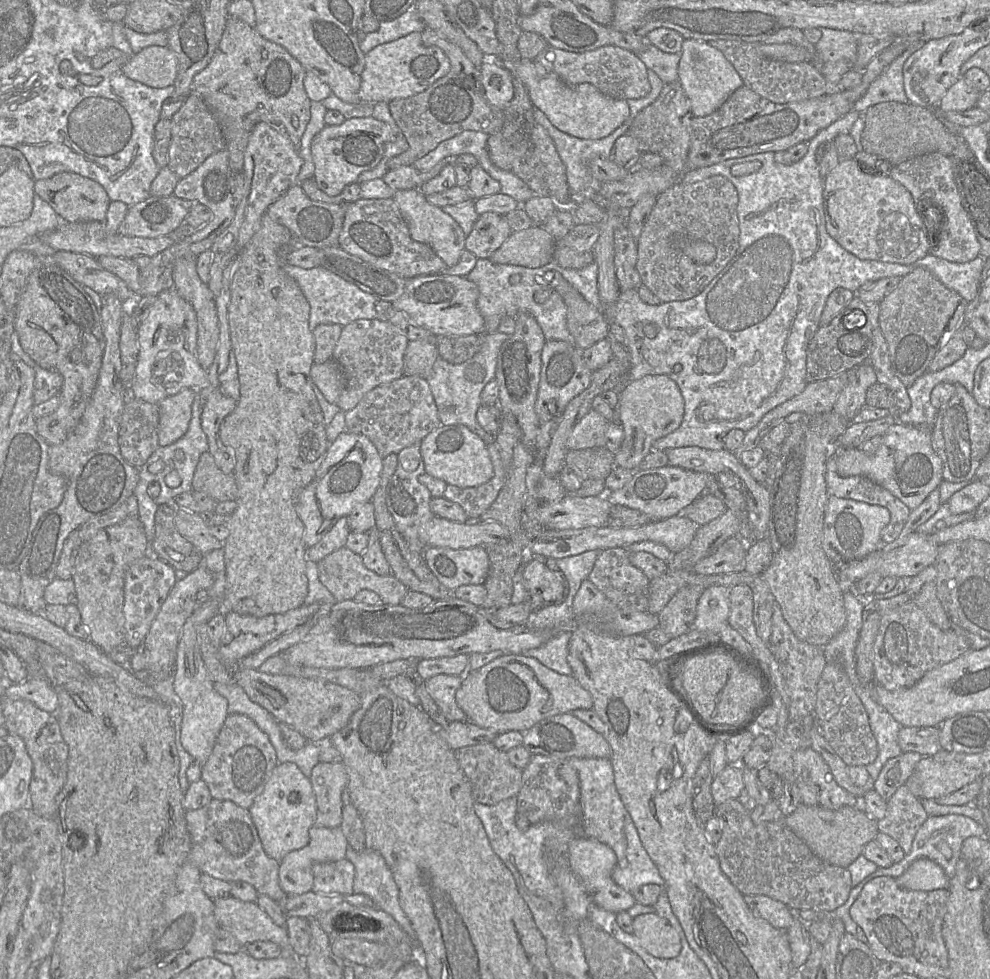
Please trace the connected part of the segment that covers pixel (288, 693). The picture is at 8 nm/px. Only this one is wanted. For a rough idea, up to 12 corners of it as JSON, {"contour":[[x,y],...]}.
{"contour":[[239,666],[250,700],[308,742],[327,744],[360,707],[325,680]]}

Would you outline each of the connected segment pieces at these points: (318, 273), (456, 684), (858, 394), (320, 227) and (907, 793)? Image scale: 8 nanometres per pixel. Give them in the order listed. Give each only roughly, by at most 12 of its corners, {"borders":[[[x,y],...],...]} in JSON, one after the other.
{"borders":[[[285,264],[309,327],[377,318],[377,299],[321,266]],[[440,674],[426,690],[449,722],[465,722],[455,695],[462,677]],[[869,361],[849,370],[833,412],[855,420],[877,376]],[[295,184],[266,214],[295,244],[339,245],[346,205],[313,201]],[[906,784],[886,803],[878,831],[908,854],[929,816]]]}

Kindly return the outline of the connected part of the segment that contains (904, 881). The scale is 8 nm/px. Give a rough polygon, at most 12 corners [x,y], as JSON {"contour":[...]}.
{"contour":[[932,860],[914,861],[896,878],[907,890],[948,889],[950,879]]}

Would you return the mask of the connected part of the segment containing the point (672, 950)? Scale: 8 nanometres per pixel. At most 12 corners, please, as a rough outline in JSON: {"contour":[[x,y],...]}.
{"contour":[[656,913],[633,919],[643,949],[660,959],[681,952],[675,929]]}

